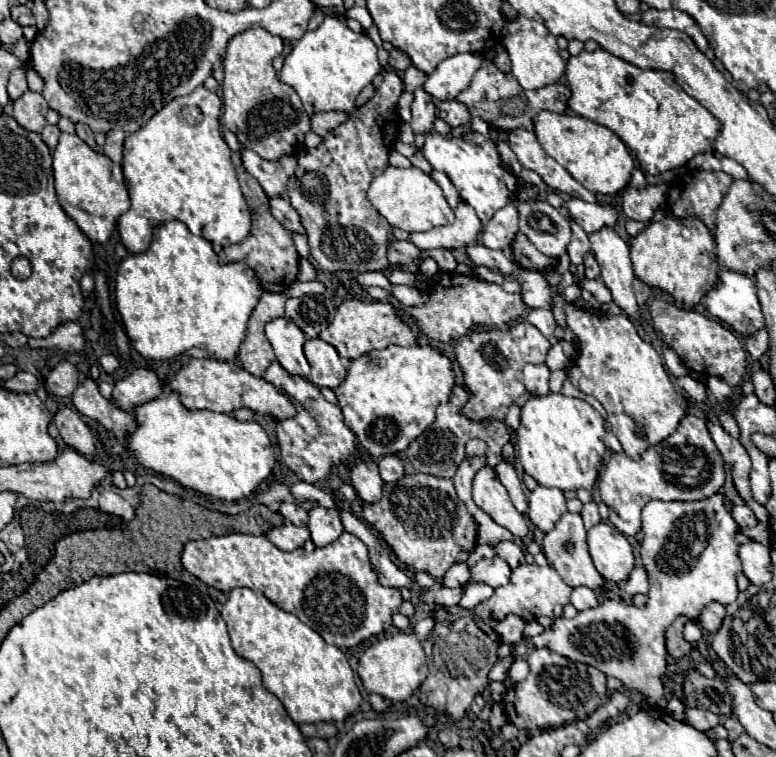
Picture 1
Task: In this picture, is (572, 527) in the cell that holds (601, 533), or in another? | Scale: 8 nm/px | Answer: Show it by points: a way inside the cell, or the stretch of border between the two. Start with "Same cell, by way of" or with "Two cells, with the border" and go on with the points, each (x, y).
Two cells, with the border (587, 529), (587, 543), (591, 559), (599, 575), (602, 575), (607, 583)

